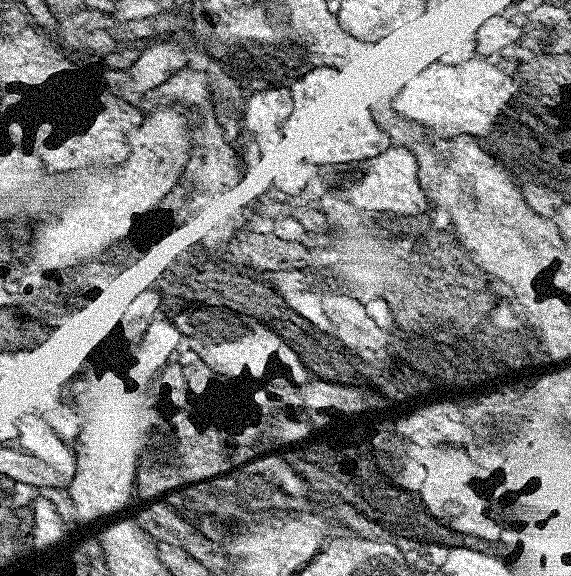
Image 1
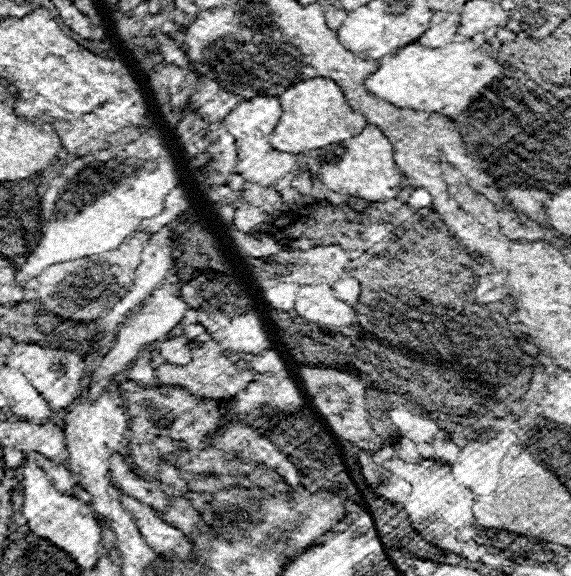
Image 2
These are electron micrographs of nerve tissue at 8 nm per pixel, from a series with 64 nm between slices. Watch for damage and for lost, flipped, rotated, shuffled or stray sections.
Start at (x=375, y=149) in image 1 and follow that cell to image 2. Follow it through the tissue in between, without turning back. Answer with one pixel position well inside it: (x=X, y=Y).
(x=315, y=116)

